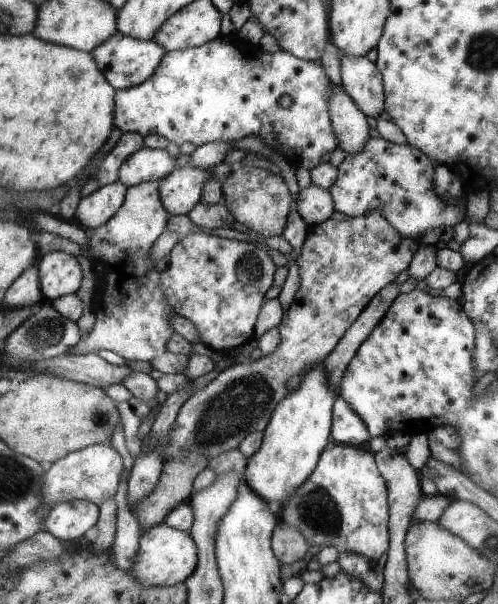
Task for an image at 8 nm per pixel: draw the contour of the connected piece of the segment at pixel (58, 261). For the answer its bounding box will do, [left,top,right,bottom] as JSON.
[36,251,83,300]

